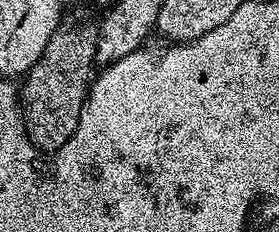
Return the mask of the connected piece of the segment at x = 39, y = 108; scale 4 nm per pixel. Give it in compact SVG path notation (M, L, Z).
M92 22L61 26L51 36L42 57L25 73L18 89L20 112L28 126L28 138L41 151L55 151L74 135L84 99L94 80L99 28Z

